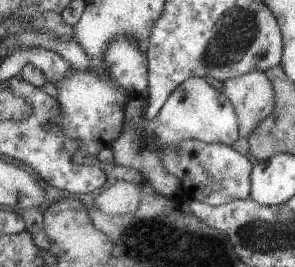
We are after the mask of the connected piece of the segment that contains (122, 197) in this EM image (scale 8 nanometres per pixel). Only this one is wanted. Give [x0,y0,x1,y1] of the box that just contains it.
[93,179,141,216]

